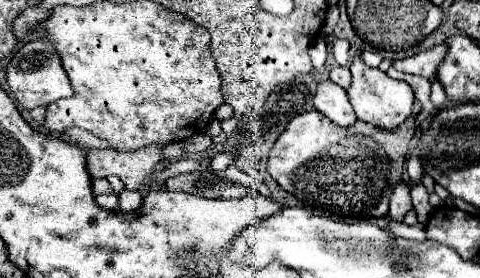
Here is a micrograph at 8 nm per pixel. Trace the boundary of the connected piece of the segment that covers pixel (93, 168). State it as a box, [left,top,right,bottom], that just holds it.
[86,144,164,190]

